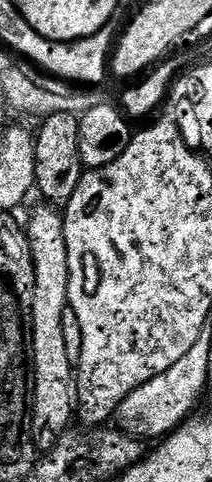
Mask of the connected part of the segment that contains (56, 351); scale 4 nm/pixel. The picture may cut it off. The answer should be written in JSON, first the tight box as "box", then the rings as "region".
{"box":[27,206,75,450],"region":[[[41,206],[37,213],[27,220],[27,231],[29,234],[29,245],[31,246],[31,258],[35,262],[35,294],[31,302],[31,431],[33,443],[38,449],[48,450],[57,444],[57,440],[66,432],[70,431],[72,420],[75,420],[75,365],[71,358],[67,358],[67,341],[63,338],[63,310],[69,307],[69,267],[67,266],[67,242],[65,241],[65,217],[56,207]]]}

